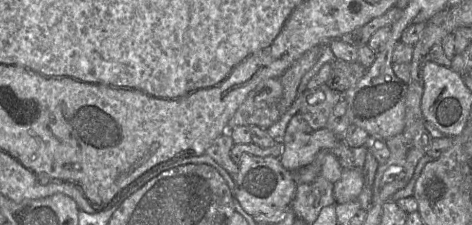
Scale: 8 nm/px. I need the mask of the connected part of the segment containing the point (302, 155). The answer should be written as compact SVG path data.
M297 113L288 123L279 160L285 169L295 173L310 164L319 151L331 150L338 141L339 138L327 128L312 129Z

